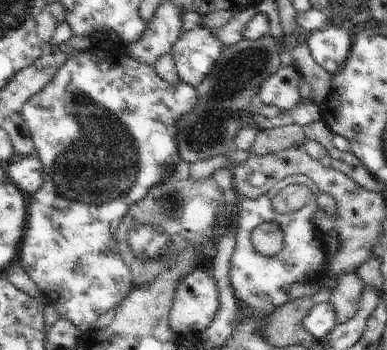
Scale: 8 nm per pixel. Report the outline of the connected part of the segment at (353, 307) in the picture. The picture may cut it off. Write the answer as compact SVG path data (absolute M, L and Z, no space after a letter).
M356 273L340 275L340 282L330 290L329 298L326 300L336 308L336 326L347 323L356 316L360 310L360 298L364 285Z

